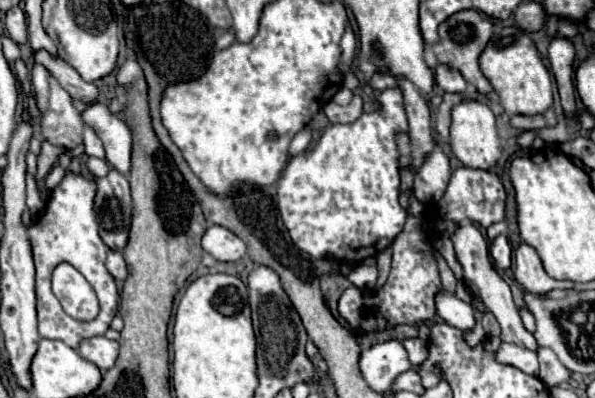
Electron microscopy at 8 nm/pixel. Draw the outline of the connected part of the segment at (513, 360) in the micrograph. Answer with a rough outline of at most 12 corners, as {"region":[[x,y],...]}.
{"region":[[510,343],[496,351],[500,363],[536,375],[538,357],[526,347]]}

